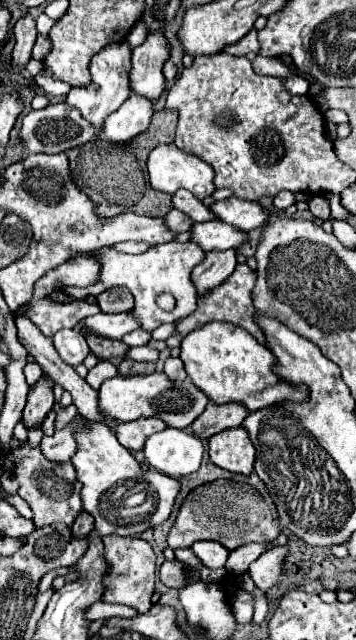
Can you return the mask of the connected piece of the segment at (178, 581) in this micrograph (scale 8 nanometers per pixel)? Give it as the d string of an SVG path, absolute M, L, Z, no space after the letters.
M164 562L160 566L160 582L168 588L184 588L186 580L184 580L184 568L178 562Z

